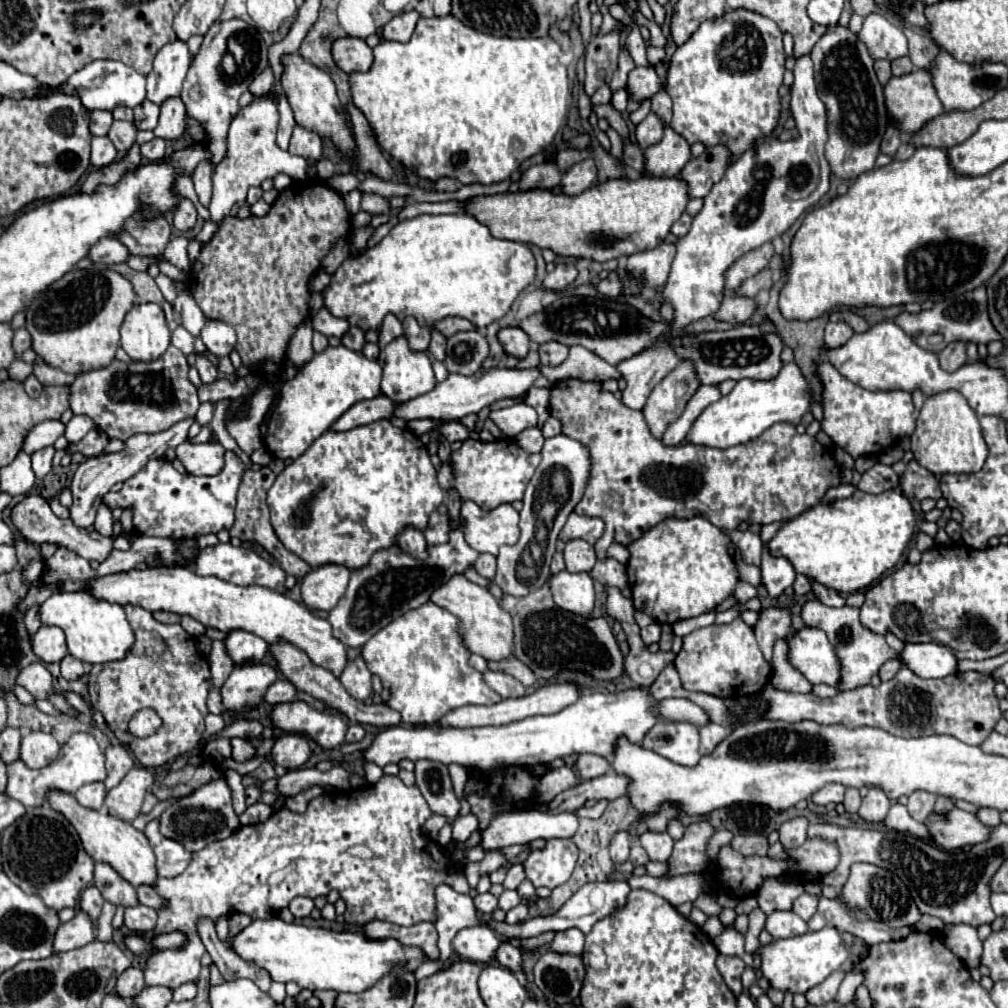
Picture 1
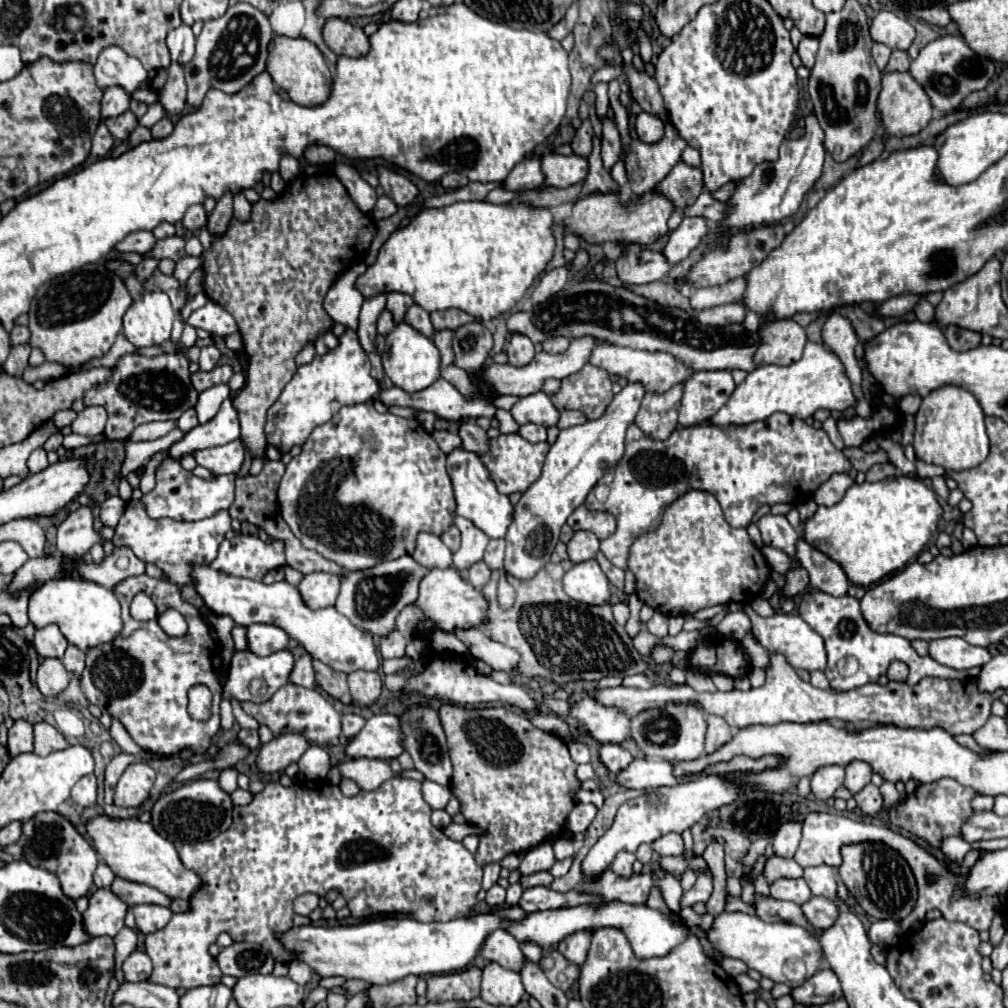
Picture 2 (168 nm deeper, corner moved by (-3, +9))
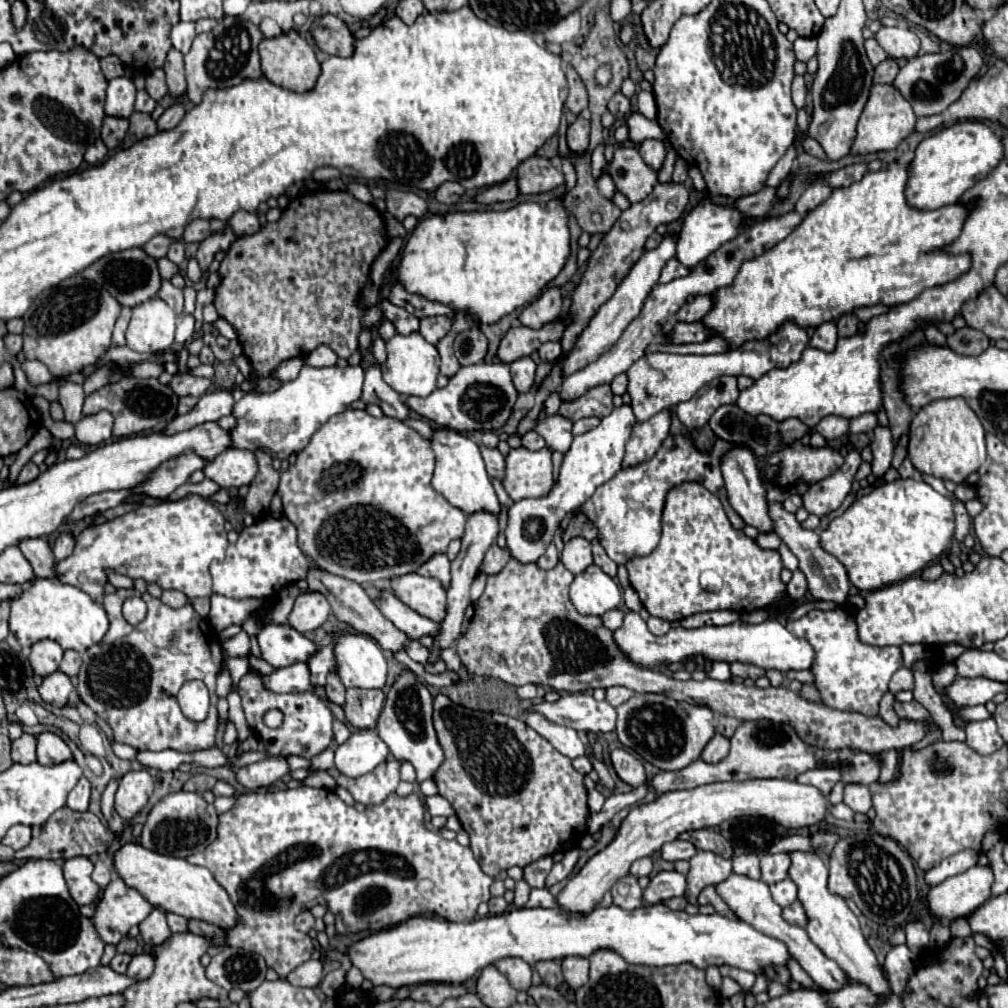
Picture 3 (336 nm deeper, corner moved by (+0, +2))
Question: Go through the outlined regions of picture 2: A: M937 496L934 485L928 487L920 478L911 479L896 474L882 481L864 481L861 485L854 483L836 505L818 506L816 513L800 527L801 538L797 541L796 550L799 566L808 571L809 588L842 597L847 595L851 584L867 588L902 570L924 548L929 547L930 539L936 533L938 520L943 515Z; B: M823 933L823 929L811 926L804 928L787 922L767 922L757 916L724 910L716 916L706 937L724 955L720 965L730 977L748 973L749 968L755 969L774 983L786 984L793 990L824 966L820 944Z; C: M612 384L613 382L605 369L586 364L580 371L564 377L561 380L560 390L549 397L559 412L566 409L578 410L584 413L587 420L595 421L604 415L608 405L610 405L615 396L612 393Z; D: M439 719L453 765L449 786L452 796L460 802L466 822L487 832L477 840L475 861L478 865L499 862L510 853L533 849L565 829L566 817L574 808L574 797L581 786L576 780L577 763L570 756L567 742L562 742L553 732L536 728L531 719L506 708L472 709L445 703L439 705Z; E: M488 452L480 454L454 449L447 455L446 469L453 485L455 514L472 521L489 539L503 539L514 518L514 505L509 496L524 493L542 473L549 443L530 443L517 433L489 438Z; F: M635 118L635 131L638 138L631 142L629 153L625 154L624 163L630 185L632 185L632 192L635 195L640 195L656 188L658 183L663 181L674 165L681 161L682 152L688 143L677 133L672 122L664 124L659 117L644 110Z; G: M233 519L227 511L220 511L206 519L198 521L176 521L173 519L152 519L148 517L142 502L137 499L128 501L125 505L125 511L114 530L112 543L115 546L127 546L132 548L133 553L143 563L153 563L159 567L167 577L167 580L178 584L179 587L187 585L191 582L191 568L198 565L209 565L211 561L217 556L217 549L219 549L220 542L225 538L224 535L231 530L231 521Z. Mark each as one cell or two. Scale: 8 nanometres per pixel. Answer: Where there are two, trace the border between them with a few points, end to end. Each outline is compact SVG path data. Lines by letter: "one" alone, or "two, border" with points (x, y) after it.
A: two, border (801, 538), (835, 560), (842, 567), (850, 584)
B: two, border (725, 958), (727, 956), (739, 958), (748, 968)
C: one
D: one
E: two, border (480, 456), (479, 458), (495, 488), (508, 496)
F: two, border (665, 124), (663, 135), (657, 141), (645, 142), (637, 139)
G: one

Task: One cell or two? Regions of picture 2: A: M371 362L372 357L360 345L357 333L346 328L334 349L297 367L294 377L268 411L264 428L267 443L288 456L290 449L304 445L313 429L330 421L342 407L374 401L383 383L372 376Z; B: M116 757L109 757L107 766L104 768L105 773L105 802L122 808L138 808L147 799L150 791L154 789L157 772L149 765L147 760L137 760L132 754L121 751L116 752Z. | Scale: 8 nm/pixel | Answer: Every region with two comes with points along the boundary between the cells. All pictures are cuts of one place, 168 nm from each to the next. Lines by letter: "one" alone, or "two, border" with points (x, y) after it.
A: one
B: two, border (137, 760), (132, 762), (119, 776), (113, 788), (113, 802)

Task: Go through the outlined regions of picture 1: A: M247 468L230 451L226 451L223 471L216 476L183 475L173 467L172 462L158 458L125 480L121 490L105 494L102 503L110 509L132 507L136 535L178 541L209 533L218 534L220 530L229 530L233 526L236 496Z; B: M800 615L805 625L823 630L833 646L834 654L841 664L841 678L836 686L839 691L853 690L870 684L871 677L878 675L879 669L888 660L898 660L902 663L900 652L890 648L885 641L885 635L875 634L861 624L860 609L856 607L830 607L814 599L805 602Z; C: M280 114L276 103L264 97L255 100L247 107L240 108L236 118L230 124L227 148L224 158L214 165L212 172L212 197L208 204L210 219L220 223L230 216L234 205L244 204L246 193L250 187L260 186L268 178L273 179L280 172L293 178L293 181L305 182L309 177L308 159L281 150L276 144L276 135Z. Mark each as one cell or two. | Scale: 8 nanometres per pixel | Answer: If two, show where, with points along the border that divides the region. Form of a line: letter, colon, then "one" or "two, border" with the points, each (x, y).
A: one
B: one
C: one

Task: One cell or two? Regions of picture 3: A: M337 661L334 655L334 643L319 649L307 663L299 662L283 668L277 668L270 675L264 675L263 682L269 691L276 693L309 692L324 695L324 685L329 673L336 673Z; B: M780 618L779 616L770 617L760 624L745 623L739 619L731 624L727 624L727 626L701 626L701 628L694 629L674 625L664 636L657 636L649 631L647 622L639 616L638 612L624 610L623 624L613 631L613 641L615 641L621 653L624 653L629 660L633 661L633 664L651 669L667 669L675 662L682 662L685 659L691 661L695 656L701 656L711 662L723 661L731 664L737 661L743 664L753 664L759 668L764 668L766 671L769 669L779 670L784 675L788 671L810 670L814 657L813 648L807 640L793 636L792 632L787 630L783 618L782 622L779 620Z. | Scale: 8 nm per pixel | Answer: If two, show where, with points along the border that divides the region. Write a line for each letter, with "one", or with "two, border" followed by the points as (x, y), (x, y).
A: two, border (306, 663), (310, 672), (310, 680), (314, 684), (323, 686)
B: one

